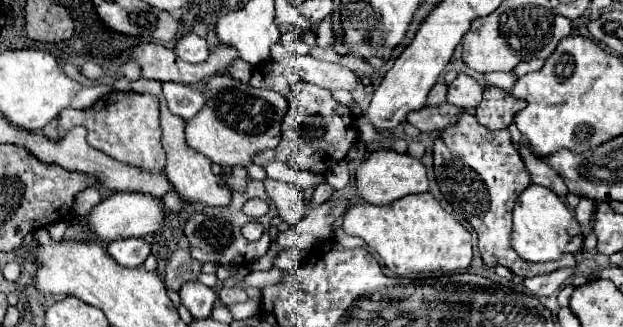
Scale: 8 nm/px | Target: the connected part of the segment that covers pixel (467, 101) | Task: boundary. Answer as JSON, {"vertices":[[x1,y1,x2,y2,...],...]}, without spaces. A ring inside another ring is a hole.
{"vertices":[[458,73,458,77,454,79,454,83,448,85,448,103,464,107,464,109,474,109,480,103,484,87,474,81,472,77,468,77,466,73]]}

